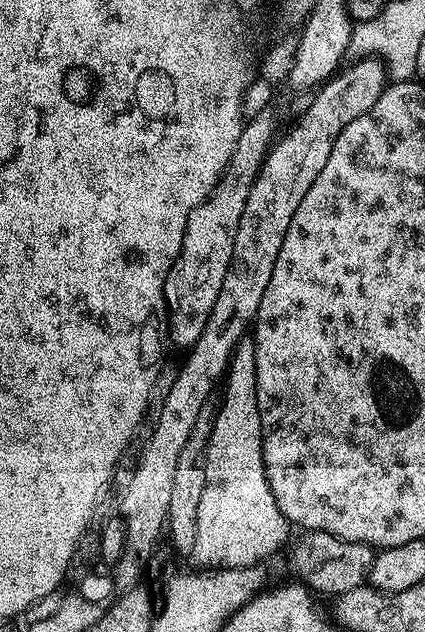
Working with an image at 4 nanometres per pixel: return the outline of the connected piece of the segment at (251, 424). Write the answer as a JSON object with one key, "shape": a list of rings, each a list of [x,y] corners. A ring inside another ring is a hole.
{"shape":[[[246,337],[235,345],[223,380],[225,392],[221,395],[221,404],[217,407],[209,428],[209,440],[205,446],[205,484],[203,495],[199,497],[197,513],[197,532],[192,562],[201,569],[235,569],[236,567],[256,567],[264,564],[268,555],[273,555],[289,539],[291,524],[282,511],[277,508],[275,497],[269,488],[263,465],[263,445],[261,444],[261,418],[257,400],[257,382],[255,381],[255,341]]]}

